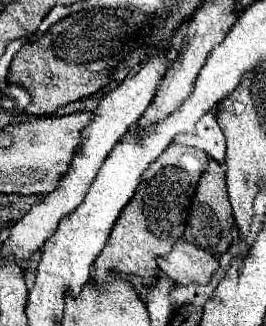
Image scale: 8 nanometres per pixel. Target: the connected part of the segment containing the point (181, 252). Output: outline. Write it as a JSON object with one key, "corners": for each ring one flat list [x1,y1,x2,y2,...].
{"corners":[[180,240,166,258,158,258,158,266,178,284,208,284,220,268,218,260,186,240]]}

